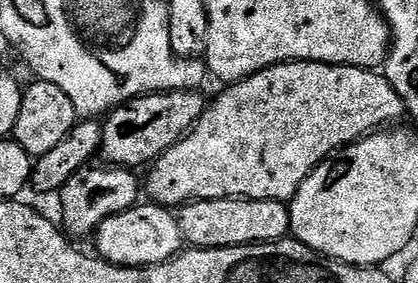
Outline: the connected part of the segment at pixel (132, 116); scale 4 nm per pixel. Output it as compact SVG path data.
M198 90L159 92L142 95L115 107L103 121L101 159L109 165L133 170L153 163L198 122L208 105L201 94Z

